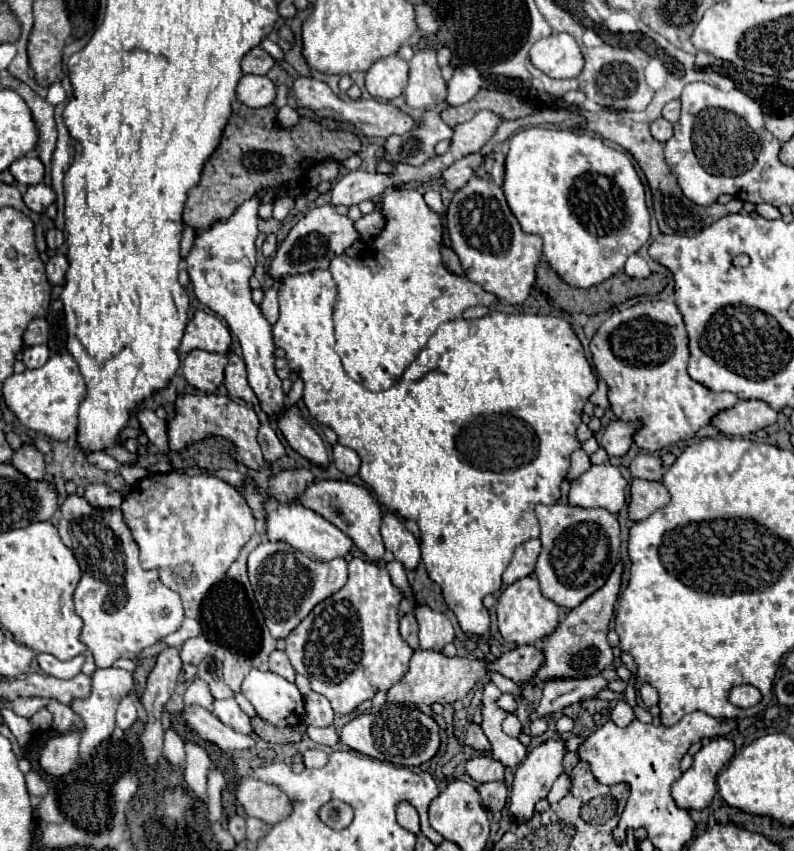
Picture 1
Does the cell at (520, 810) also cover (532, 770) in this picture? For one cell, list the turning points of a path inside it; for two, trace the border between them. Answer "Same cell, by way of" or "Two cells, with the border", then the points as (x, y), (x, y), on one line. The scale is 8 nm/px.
Same cell, by way of (527, 790)

